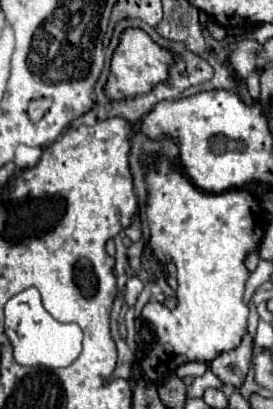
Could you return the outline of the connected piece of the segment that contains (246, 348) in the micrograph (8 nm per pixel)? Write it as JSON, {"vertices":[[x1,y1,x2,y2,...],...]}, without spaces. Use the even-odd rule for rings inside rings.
{"vertices":[[250,333,244,335,240,347,236,347,232,353,224,353,208,365,214,375,220,377,222,383,240,387,244,383,244,377,248,373,248,367,252,363,252,347,254,347,254,337]]}

